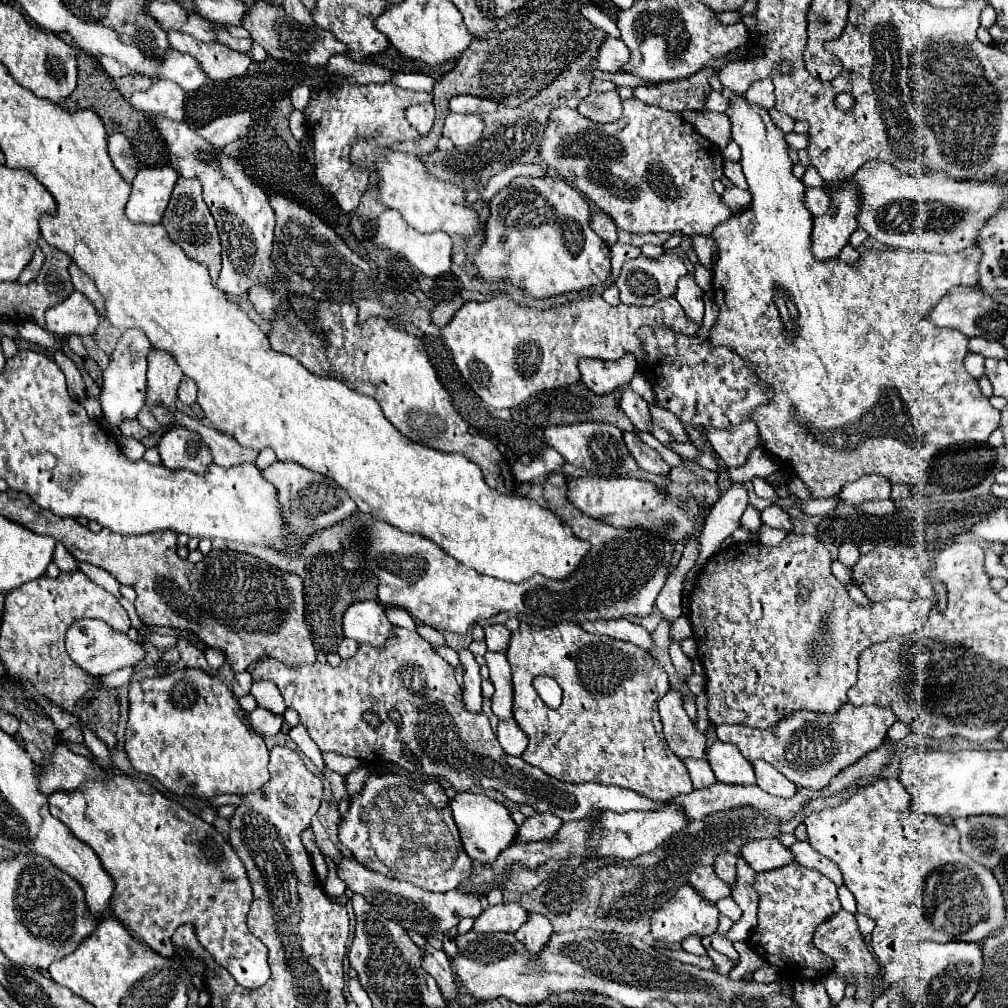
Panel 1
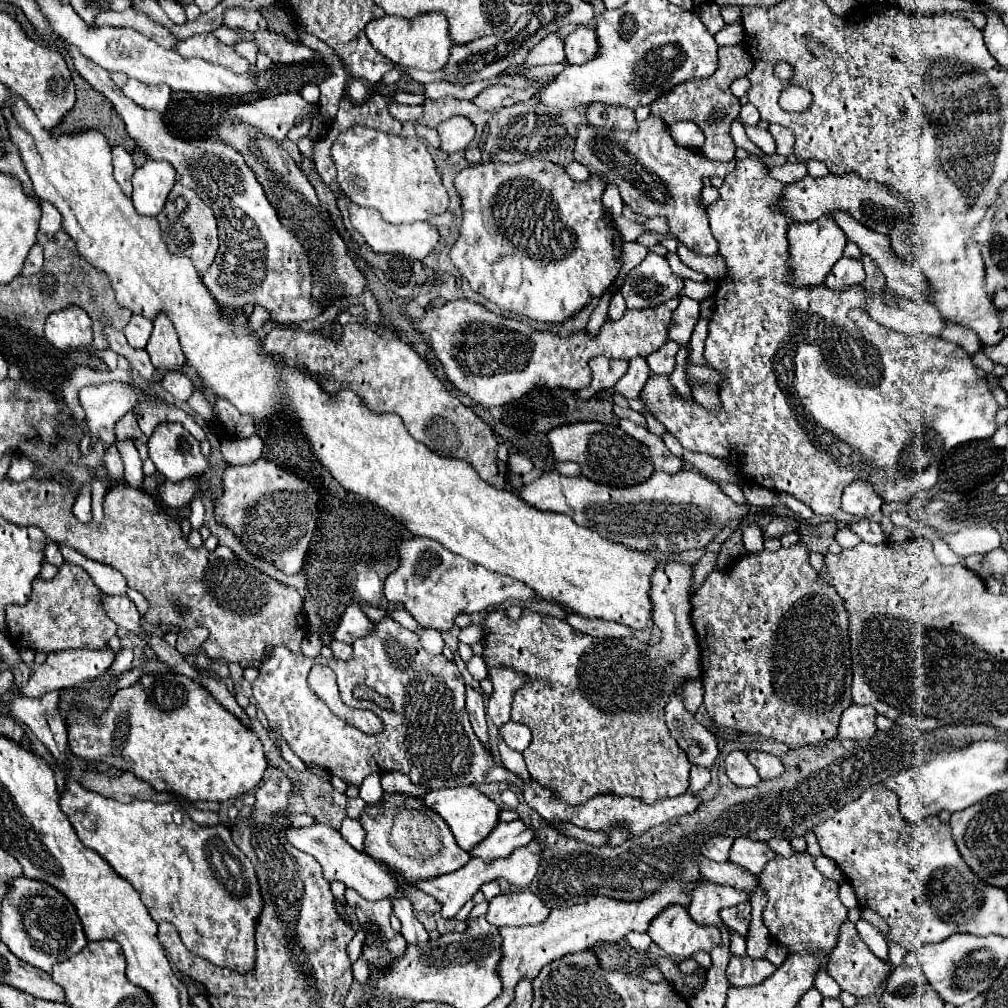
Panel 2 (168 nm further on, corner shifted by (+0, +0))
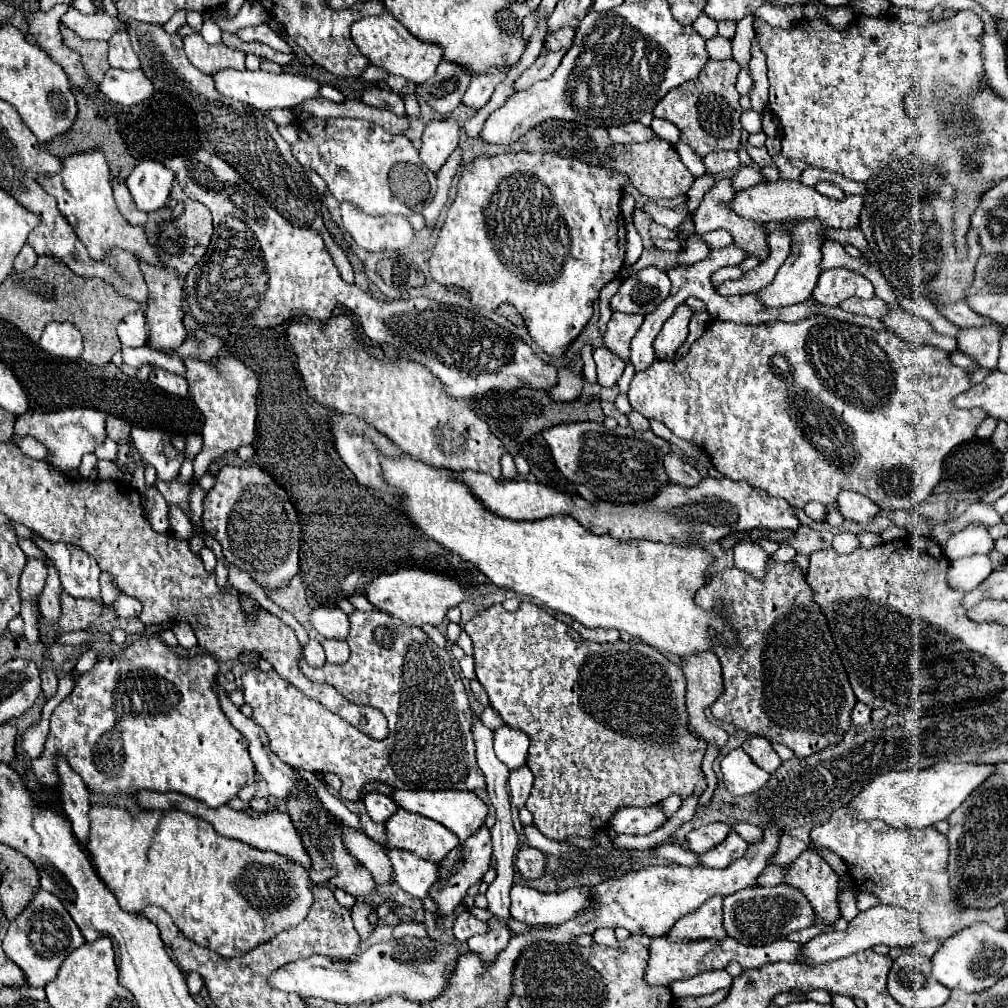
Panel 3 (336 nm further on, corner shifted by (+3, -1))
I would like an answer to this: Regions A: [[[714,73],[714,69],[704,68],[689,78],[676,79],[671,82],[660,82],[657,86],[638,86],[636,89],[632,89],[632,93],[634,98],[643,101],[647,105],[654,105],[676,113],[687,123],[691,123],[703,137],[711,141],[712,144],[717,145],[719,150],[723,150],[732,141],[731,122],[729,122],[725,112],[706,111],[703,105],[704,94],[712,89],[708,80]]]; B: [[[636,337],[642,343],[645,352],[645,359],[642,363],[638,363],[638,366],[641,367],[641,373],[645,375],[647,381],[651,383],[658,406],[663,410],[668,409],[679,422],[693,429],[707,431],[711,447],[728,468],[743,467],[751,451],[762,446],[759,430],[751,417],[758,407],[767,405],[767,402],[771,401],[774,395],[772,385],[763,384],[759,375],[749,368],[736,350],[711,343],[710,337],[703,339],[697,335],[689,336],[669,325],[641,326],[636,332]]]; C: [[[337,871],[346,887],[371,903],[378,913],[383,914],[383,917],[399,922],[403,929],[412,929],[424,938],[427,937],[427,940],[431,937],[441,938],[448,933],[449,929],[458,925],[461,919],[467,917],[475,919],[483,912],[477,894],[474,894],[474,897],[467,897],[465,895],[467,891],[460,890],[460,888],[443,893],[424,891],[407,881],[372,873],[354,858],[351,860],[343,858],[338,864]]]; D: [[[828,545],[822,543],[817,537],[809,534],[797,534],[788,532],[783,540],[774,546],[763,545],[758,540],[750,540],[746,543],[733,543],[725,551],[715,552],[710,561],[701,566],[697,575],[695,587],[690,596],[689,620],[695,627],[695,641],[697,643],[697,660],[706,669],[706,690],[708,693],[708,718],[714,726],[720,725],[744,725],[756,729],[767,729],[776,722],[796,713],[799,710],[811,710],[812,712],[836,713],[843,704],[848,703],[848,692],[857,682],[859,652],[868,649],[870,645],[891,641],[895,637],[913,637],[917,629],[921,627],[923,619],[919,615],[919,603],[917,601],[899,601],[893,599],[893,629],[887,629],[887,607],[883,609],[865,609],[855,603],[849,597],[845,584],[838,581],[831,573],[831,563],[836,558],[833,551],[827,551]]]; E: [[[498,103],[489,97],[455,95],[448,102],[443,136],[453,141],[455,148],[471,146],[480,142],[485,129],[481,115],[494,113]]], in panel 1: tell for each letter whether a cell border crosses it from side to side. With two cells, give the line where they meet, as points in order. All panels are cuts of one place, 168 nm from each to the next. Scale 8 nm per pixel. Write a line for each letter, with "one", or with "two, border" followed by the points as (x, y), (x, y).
A: two, border (704, 110), (685, 109), (680, 116)
B: two, border (750, 420), (747, 419), (729, 428), (716, 429), (708, 427), (705, 430)
C: one
D: one
E: two, border (448, 112), (478, 113), (480, 115)

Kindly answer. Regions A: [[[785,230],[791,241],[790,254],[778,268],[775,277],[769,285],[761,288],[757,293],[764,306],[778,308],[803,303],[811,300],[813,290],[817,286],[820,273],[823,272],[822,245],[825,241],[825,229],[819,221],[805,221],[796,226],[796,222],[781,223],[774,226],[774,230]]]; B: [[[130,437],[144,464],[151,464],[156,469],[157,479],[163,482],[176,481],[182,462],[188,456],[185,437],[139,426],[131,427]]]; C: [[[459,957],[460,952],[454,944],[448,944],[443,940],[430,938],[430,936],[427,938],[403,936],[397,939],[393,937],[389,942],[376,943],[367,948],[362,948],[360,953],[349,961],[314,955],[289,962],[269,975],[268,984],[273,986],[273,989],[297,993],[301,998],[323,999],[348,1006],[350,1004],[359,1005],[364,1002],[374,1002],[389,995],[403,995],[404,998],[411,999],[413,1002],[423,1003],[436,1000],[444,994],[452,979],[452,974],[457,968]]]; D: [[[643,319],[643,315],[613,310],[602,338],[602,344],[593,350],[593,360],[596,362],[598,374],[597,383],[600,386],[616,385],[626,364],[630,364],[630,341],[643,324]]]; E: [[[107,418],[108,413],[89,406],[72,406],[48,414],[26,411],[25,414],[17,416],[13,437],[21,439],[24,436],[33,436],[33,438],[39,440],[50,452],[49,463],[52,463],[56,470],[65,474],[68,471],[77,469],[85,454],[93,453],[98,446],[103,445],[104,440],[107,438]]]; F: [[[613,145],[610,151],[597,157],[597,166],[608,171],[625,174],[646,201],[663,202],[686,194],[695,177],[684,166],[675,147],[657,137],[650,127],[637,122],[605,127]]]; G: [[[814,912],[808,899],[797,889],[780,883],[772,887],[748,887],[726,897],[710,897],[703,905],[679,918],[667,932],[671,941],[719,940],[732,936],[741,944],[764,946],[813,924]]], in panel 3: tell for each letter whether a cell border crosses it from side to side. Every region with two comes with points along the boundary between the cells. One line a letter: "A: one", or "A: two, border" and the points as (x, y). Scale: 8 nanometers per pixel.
A: one
B: one
C: one
D: two, border (601, 344), (606, 345), (626, 363)
E: one
F: two, border (654, 134), (652, 137), (641, 142), (631, 142), (629, 144), (613, 143)
G: two, border (724, 897), (722, 900), (722, 924), (727, 934)

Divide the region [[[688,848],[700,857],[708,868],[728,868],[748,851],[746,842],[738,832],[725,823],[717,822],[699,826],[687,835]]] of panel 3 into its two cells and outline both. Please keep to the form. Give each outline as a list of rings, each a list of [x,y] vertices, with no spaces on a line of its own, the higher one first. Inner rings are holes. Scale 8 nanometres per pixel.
[[[717,822],[699,826],[687,835],[688,848],[698,855],[706,854],[713,847],[722,843],[731,832],[732,827]]]
[[[731,832],[722,843],[706,852],[706,854],[699,855],[700,863],[708,868],[724,869],[728,868],[738,858],[742,858],[748,851],[749,842],[746,842],[738,832]]]

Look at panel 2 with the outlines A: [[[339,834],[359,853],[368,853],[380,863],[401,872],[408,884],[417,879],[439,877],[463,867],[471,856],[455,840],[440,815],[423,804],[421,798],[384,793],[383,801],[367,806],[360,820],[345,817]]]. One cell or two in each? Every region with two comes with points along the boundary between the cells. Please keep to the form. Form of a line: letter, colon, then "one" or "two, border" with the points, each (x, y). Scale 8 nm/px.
A: two, border (360, 820), (359, 823), (365, 833), (365, 850), (367, 852)

